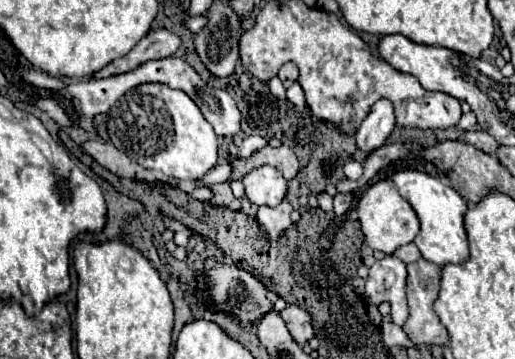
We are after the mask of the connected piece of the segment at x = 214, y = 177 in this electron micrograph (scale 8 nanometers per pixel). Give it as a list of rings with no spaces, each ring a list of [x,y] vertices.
[[[221,163],[221,165],[217,165],[215,169],[211,169],[201,181],[203,181],[205,185],[223,183],[223,181],[229,181],[229,179],[231,179],[231,171],[233,171],[233,165],[231,165],[231,163]]]

